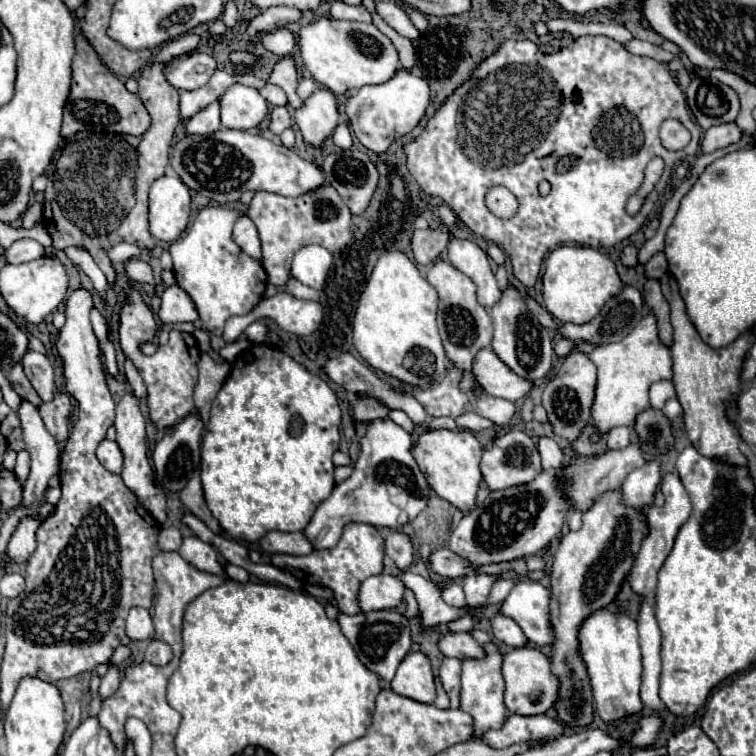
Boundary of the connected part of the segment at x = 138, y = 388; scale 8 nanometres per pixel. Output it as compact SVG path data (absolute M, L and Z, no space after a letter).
M127 368L127 378L129 378L129 384L131 384L131 390L133 390L139 398L145 398L145 396L147 396L147 388L145 388L143 378L141 378L133 368Z

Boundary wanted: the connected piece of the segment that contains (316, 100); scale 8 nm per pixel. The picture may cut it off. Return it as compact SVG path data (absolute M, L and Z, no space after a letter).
M315 90L297 110L295 122L303 134L303 140L313 146L321 146L327 136L339 124L339 110L337 110L337 96L327 90Z

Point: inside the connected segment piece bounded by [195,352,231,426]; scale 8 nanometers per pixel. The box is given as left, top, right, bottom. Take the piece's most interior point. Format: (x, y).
(212, 374)

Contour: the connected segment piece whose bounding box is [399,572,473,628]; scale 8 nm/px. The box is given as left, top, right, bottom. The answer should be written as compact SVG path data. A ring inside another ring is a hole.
M405 572L405 574L399 574L399 578L403 578L405 586L413 590L413 594L419 602L421 624L425 628L433 628L437 624L447 624L451 620L459 620L467 612L473 610L467 606L465 608L453 608L453 606L445 604L441 594L439 594L439 588L431 580L425 580L423 576L417 576L413 572Z

